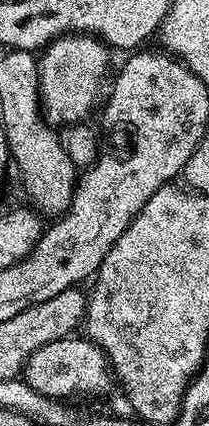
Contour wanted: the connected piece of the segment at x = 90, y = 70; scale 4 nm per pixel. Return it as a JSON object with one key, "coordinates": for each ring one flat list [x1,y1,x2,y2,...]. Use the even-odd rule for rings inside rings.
{"coordinates":[[68,33,45,46,38,67,38,96,42,112,54,127,76,125,87,120,98,101,102,80,111,72,111,50,97,37,85,33]]}

